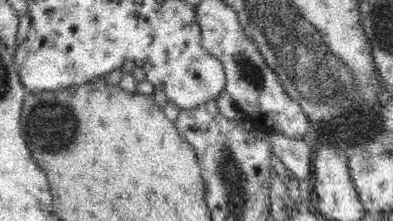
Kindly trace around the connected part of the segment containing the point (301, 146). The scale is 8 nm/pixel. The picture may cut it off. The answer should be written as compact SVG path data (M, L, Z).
M270 129L269 132L264 133L273 146L273 152L289 170L290 175L300 181L312 176L312 152L304 139L292 139L276 129Z

